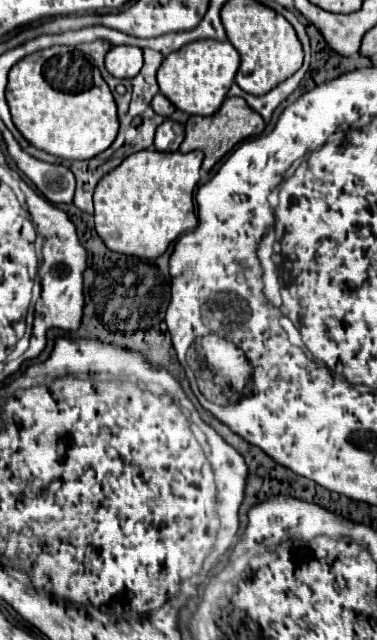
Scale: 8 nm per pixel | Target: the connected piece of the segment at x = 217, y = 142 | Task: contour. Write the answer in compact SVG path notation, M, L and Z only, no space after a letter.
M225 98L223 106L213 114L213 116L189 116L189 120L185 122L185 140L181 144L181 152L189 152L189 150L203 150L205 158L203 158L203 170L211 170L227 152L231 152L239 142L247 140L247 138L255 138L259 134L263 134L265 130L265 122L263 118L251 110L247 106L247 102L243 98Z

